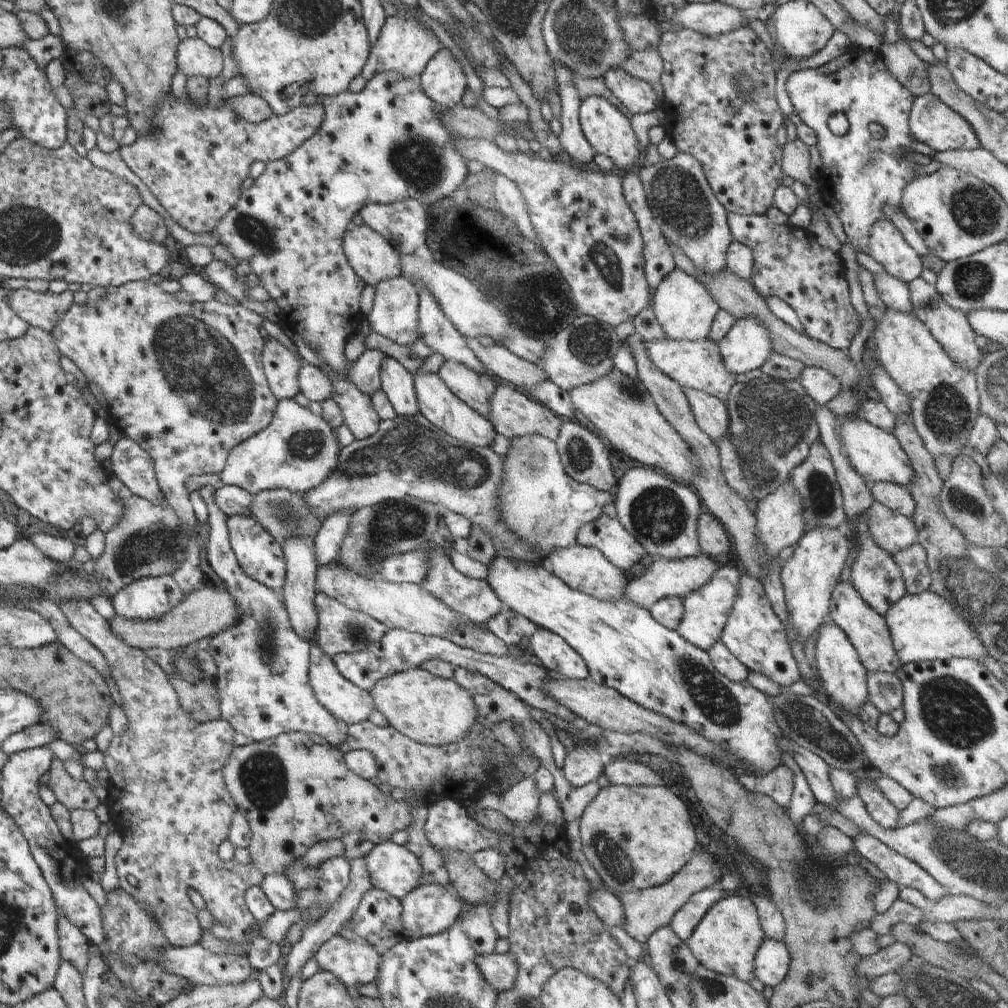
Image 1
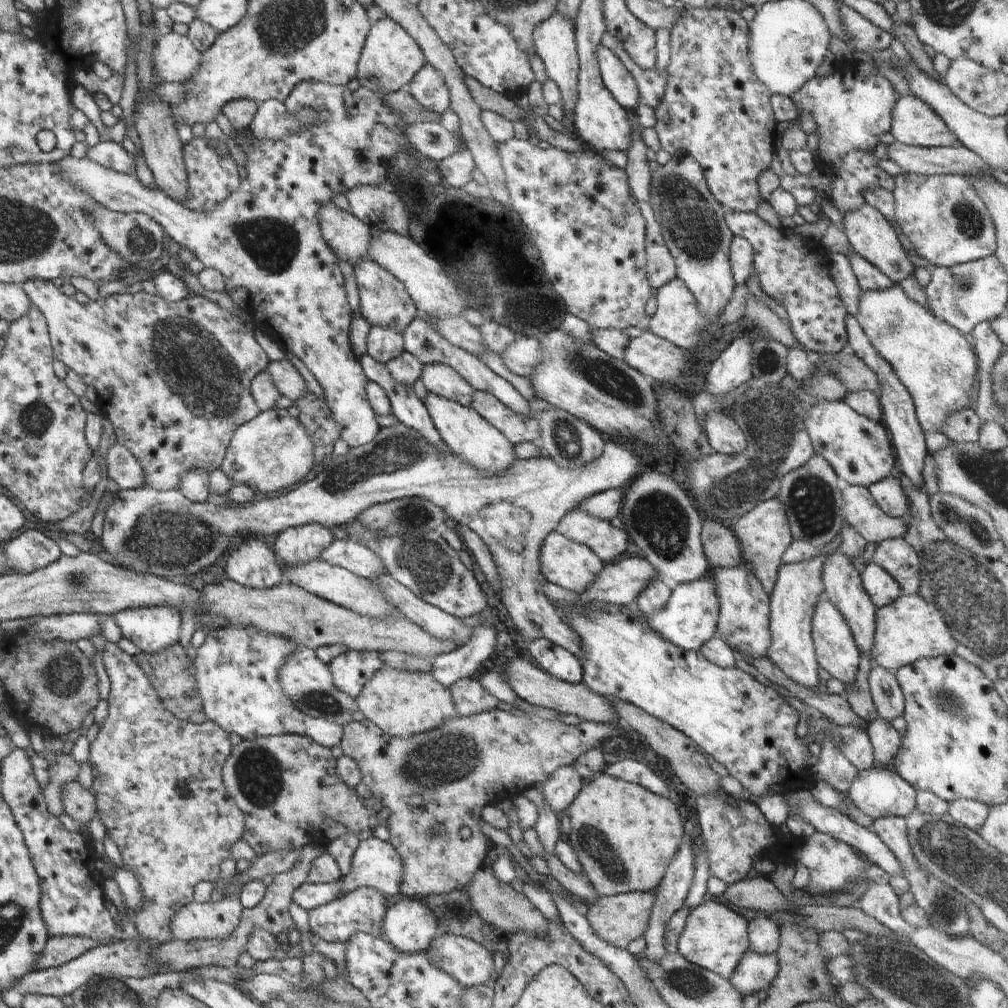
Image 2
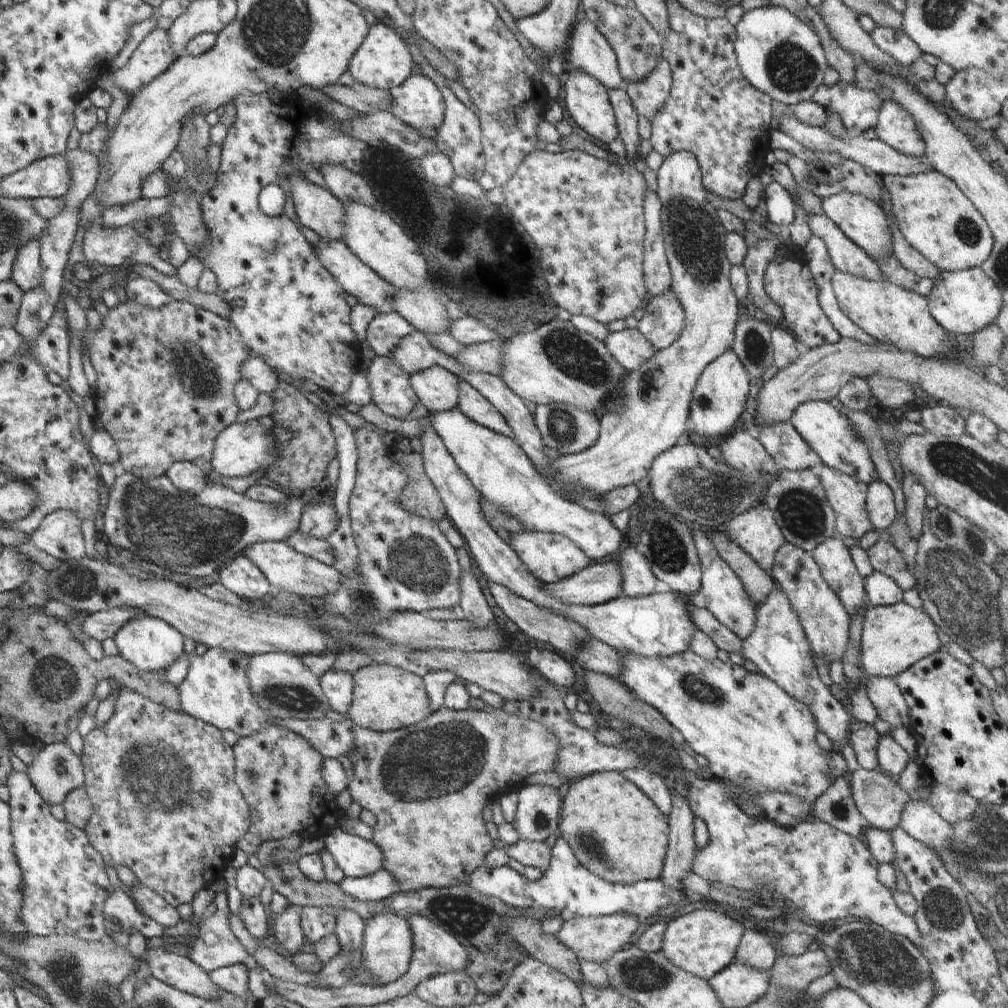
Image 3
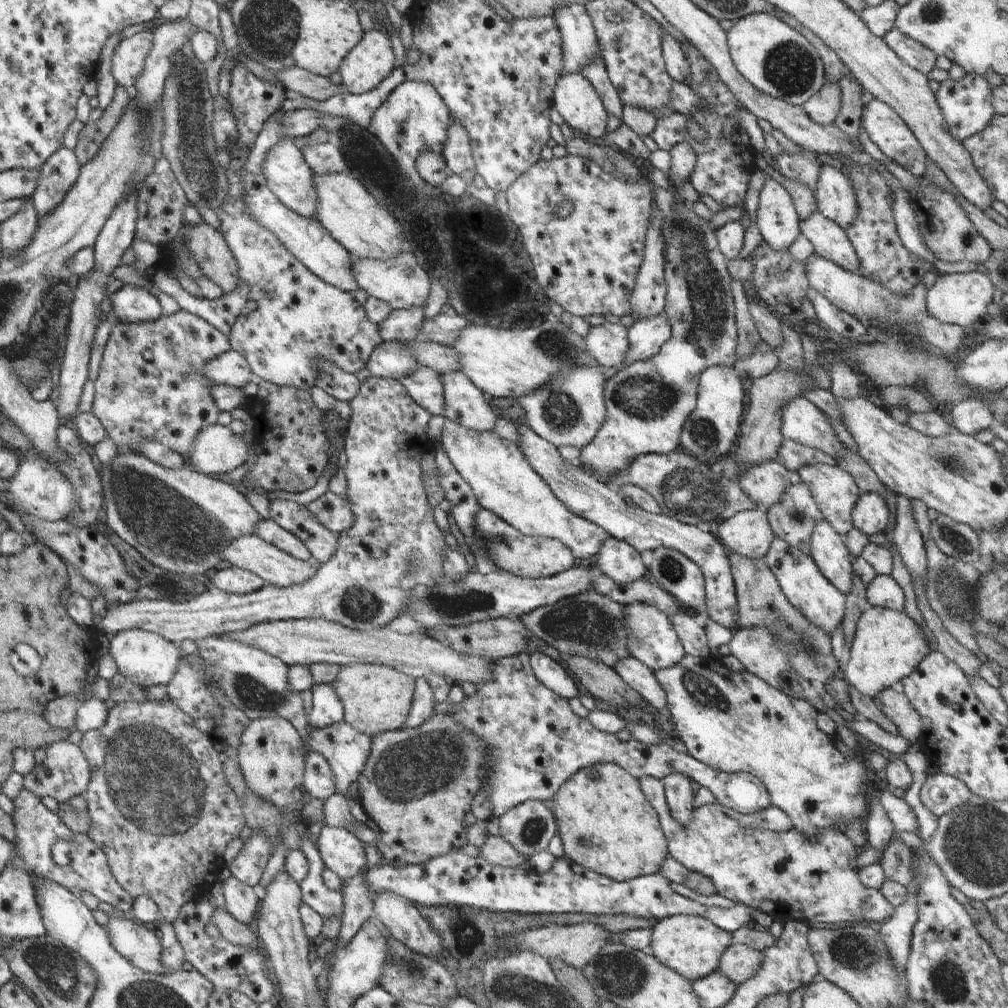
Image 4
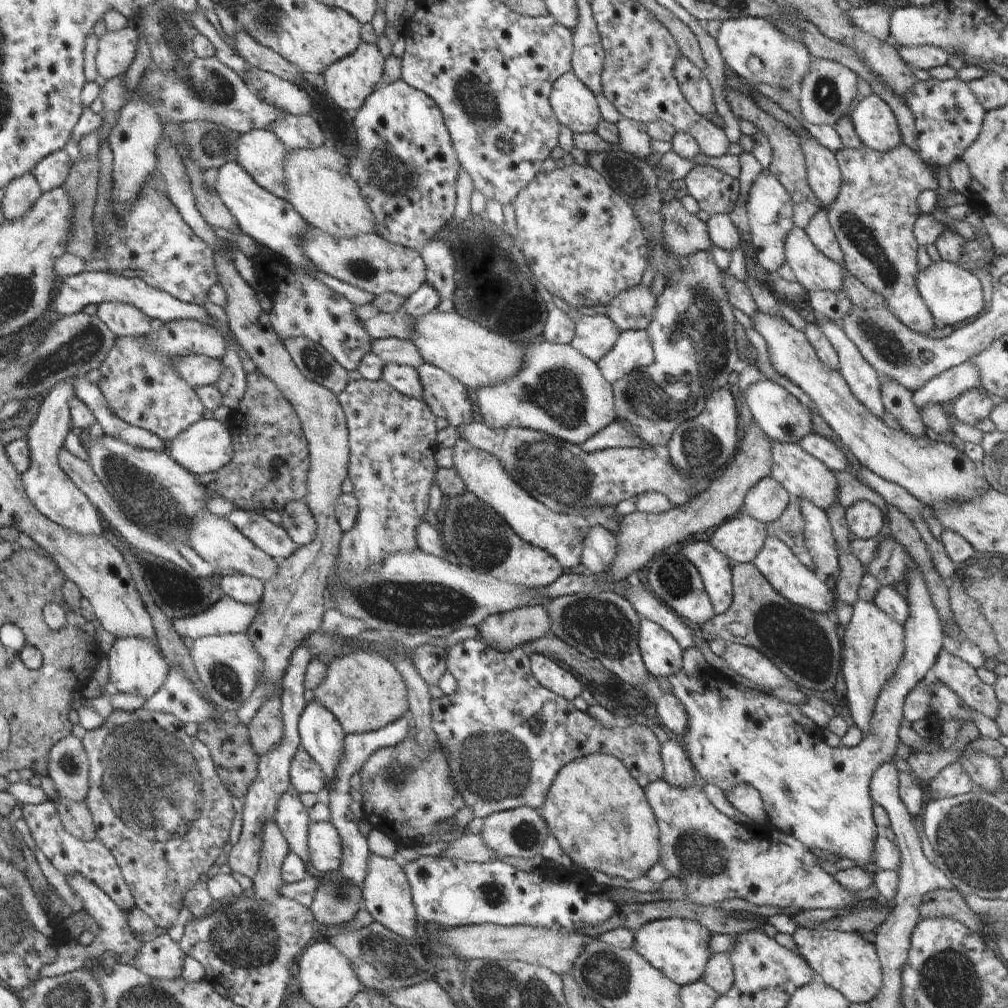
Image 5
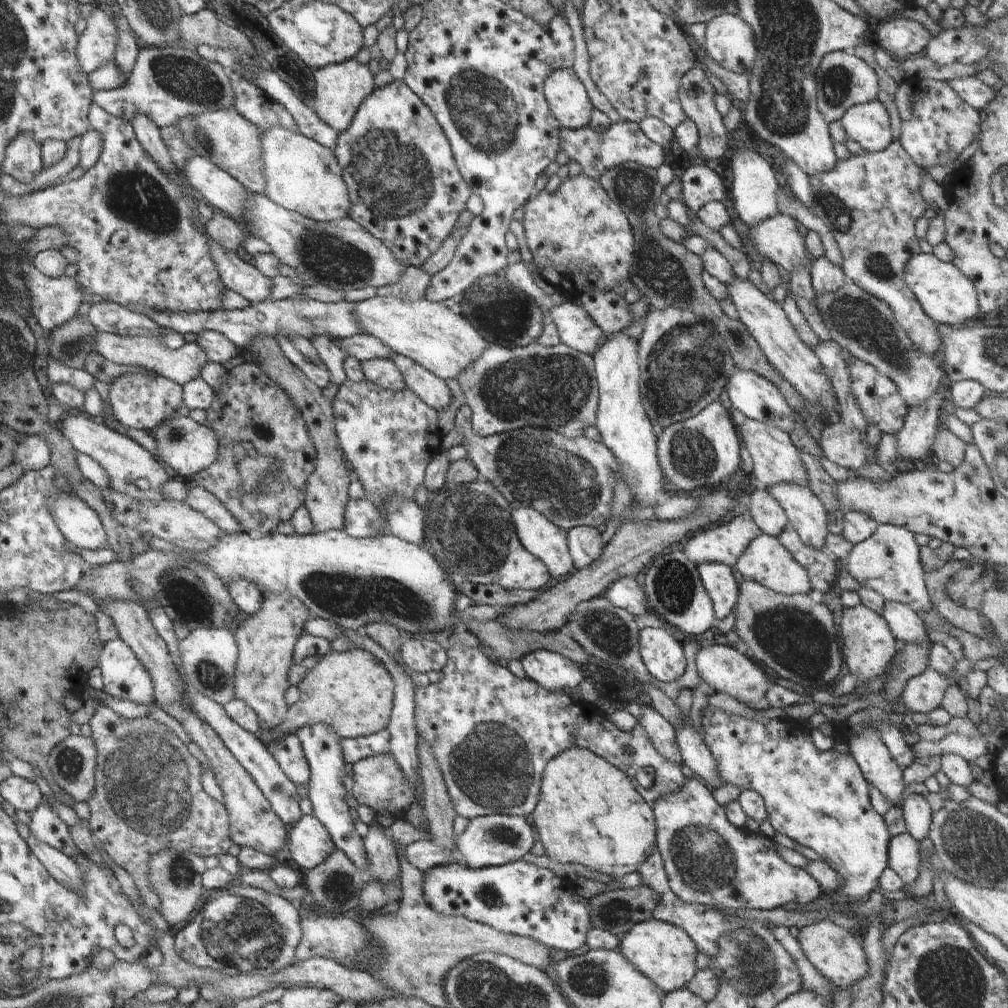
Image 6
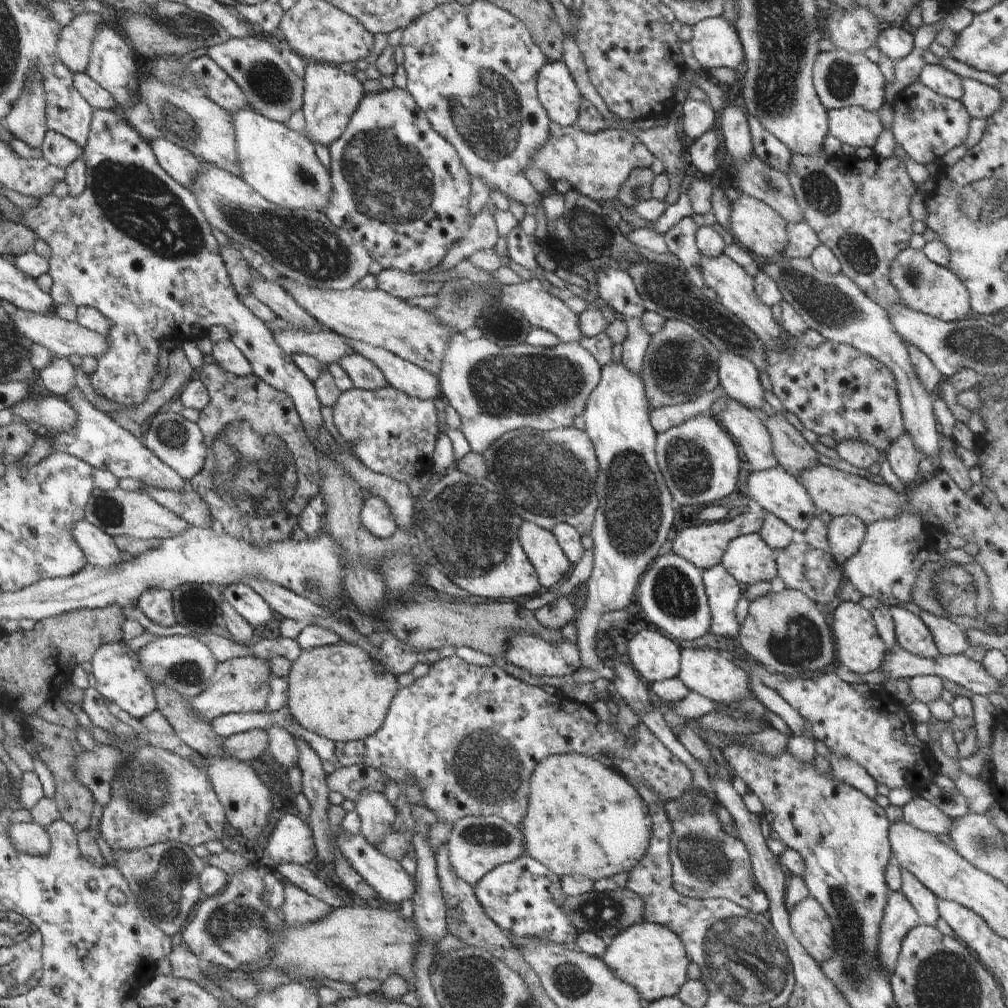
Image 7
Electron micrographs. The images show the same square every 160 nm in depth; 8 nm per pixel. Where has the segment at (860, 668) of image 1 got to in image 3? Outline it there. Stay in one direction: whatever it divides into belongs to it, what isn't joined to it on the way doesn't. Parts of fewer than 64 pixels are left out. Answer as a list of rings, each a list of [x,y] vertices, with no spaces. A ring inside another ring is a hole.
[[[788,542],[784,543],[775,554],[769,575],[784,591],[795,614],[798,615],[813,654],[829,665],[842,659],[849,641],[851,616],[826,584],[822,573],[819,572],[818,563],[809,552]]]

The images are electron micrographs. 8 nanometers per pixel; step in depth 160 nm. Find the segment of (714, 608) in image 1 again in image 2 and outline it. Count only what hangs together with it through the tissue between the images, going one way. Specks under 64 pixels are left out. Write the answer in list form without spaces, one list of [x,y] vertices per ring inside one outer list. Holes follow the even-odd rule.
[[[710,574],[689,583],[673,584],[671,595],[663,609],[653,615],[644,615],[647,625],[667,641],[687,651],[699,651],[702,645],[717,635],[719,600],[715,578]]]

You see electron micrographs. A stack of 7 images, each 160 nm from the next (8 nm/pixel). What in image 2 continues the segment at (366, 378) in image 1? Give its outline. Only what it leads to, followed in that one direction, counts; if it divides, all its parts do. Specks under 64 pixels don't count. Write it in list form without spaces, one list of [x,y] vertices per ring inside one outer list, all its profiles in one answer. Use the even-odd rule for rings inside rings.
[[[371,327],[367,336],[367,354],[385,365],[405,349],[403,336],[388,327]]]

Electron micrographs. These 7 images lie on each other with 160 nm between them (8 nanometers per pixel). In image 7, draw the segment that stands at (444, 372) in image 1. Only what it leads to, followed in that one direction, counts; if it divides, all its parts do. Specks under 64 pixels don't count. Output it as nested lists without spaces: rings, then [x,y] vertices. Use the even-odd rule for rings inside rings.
[[[352,353],[336,361],[346,371],[354,387],[373,391],[388,387],[386,377],[382,371],[365,356]]]

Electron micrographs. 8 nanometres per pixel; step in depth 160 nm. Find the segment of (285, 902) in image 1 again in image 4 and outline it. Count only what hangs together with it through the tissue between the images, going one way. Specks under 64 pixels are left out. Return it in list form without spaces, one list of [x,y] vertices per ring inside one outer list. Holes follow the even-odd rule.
[[[461,852],[446,853],[442,856],[437,856],[431,858],[426,863],[422,863],[421,865],[408,865],[407,867],[393,867],[392,865],[387,865],[383,863],[382,865],[374,865],[373,868],[368,869],[363,876],[367,887],[370,889],[371,896],[378,895],[379,893],[394,893],[401,897],[406,897],[408,900],[413,901],[414,903],[422,906],[440,906],[440,905],[450,905],[454,907],[472,907],[475,909],[484,909],[488,912],[494,911],[497,913],[505,913],[505,912],[513,912],[513,913],[522,913],[522,914],[548,914],[548,913],[577,913],[581,912],[582,914],[587,915],[628,915],[629,917],[640,917],[641,919],[653,919],[654,921],[662,920],[663,918],[674,916],[674,915],[692,915],[699,916],[708,919],[710,922],[713,922],[718,928],[722,930],[733,933],[738,928],[742,928],[742,926],[747,926],[747,924],[753,920],[752,917],[748,914],[747,906],[743,904],[736,904],[734,907],[729,909],[724,909],[722,907],[707,907],[698,903],[697,901],[693,901],[683,895],[676,893],[672,886],[670,885],[670,881],[666,879],[661,873],[656,873],[653,875],[641,876],[632,880],[627,881],[615,881],[607,876],[598,874],[597,872],[588,870],[579,864],[576,864],[569,856],[563,855],[561,857],[556,857],[552,867],[547,872],[542,872],[538,874],[538,872],[530,870],[528,867],[503,867],[491,862],[488,862],[484,857],[469,857]]]

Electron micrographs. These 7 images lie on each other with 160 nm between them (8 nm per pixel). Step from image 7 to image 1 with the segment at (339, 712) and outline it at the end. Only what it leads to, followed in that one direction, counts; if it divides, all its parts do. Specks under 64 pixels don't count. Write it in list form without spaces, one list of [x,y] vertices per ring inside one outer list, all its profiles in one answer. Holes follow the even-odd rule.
[[[416,667],[379,680],[370,696],[389,725],[416,742],[440,746],[465,739],[477,723],[478,709],[472,696],[454,679],[434,676]]]

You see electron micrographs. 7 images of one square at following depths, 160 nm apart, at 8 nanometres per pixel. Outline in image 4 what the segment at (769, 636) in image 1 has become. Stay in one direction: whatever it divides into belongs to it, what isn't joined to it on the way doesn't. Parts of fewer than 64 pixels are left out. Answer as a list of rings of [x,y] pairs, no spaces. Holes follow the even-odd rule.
[[[513,419],[510,422],[518,433],[518,448],[524,453],[529,465],[542,477],[556,498],[575,515],[597,524],[611,537],[627,542],[645,556],[654,549],[668,547],[693,560],[694,564],[699,566],[705,580],[705,608],[708,616],[716,624],[734,632],[739,619],[738,599],[731,573],[729,550],[722,541],[693,524],[680,522],[675,516],[649,513],[638,506],[628,506],[616,489],[583,471],[576,462],[564,459],[553,444],[536,434],[526,423]]]

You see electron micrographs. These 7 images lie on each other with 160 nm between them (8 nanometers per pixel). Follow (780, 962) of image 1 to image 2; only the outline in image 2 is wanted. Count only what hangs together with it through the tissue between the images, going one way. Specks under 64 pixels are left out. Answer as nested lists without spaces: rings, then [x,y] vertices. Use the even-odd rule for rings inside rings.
[[[748,949],[728,980],[744,998],[750,992],[757,993],[759,990],[766,990],[776,978],[779,970],[779,962],[775,953],[758,954],[755,950]]]

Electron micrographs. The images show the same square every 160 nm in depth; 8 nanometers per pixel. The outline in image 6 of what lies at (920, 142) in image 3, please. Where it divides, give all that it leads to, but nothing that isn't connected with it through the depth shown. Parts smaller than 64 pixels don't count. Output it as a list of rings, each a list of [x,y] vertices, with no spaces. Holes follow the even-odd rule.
[[[878,100],[845,110],[840,124],[847,137],[857,142],[864,151],[883,151],[893,141],[888,111]]]

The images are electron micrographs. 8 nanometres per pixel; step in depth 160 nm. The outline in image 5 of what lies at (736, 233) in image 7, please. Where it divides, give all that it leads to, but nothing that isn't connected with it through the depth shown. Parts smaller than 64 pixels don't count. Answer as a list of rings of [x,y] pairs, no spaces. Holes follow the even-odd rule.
[[[799,226],[792,227],[786,237],[785,262],[807,291],[837,293],[844,289],[841,265],[822,254]]]

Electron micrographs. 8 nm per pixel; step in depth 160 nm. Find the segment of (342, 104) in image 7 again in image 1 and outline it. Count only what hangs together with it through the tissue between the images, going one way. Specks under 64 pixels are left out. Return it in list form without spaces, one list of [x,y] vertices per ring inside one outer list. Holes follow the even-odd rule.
[[[396,14],[384,20],[382,32],[378,36],[378,42],[371,46],[368,60],[362,67],[361,75],[366,80],[370,80],[376,74],[382,72],[396,72],[402,74],[404,78],[418,79],[424,72],[424,68],[434,59],[434,56],[441,50],[442,44],[437,36],[418,24],[414,18],[406,18],[402,14]]]

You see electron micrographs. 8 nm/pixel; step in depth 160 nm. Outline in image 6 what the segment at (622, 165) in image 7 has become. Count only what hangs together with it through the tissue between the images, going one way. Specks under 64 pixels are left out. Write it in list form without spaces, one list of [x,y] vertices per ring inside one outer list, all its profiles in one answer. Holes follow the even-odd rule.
[[[624,120],[612,123],[601,133],[594,132],[588,127],[574,130],[561,126],[559,128],[559,141],[559,150],[564,150],[570,160],[576,160],[582,167],[582,173],[591,179],[597,180],[598,175],[622,163],[637,162],[642,166],[652,168],[652,170],[656,170],[664,164],[664,147],[650,140],[642,132],[639,124]]]

